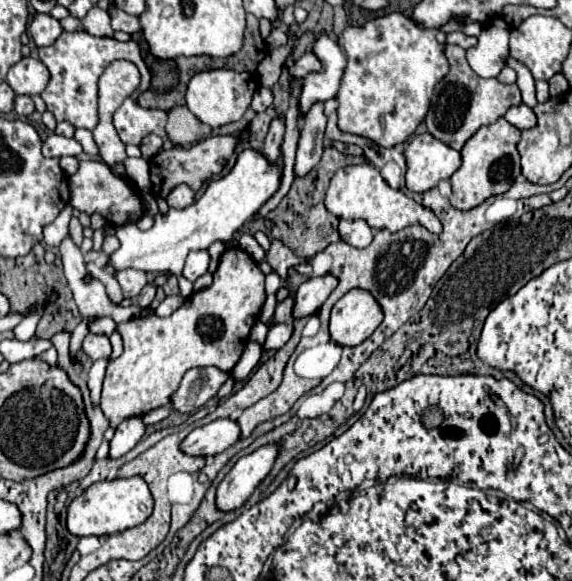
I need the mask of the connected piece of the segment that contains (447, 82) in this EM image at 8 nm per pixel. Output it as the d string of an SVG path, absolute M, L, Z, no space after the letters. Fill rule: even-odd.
M445 45L445 55L449 61L449 73L435 85L431 107L425 117L427 131L439 141L451 145L453 149L461 149L465 141L479 131L483 125L495 123L503 117L511 107L521 105L521 91L515 83L505 85L497 79L479 77L465 59L465 49L457 45Z

